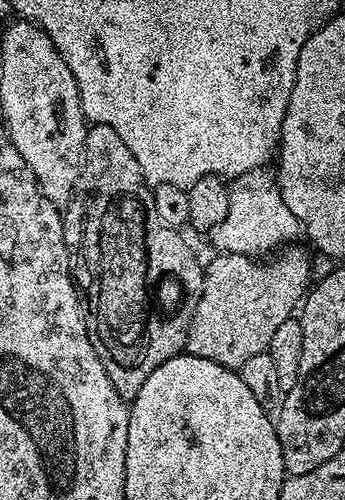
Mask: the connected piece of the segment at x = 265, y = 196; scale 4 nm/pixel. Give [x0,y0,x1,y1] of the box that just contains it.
[211,169,302,257]

